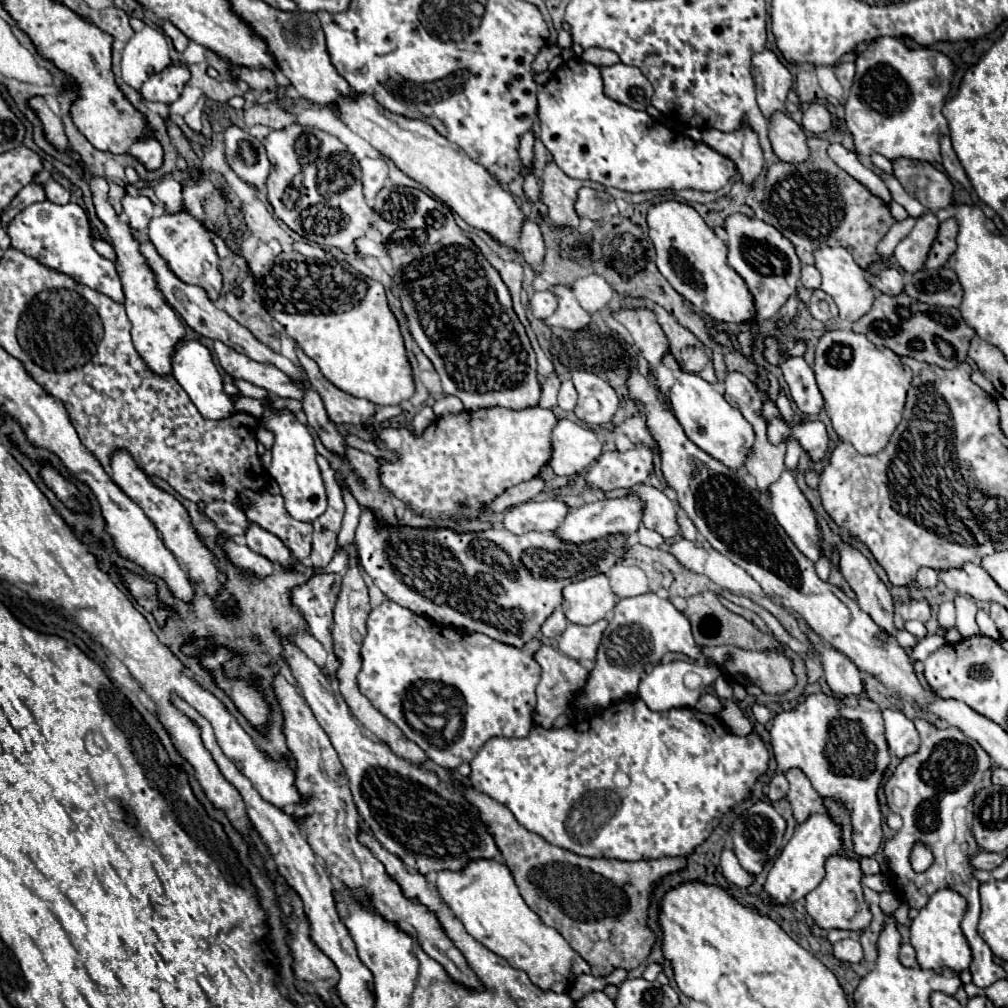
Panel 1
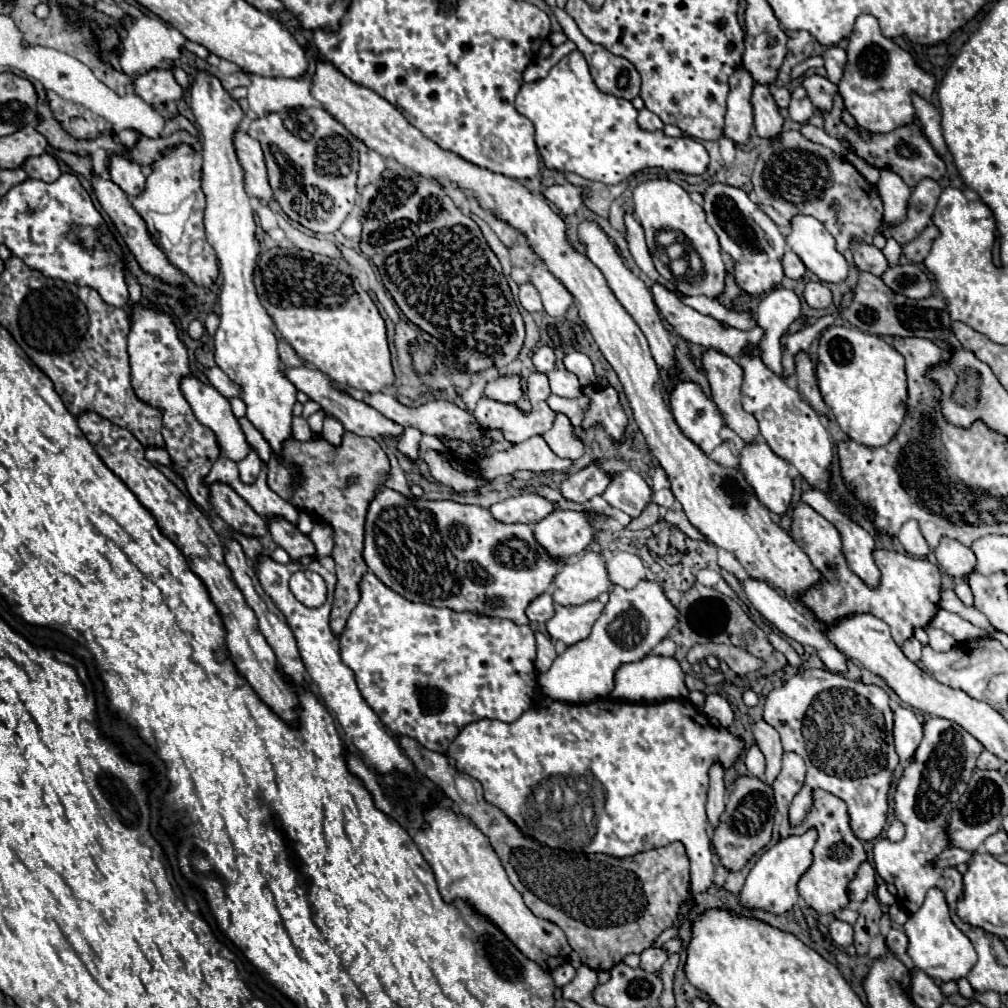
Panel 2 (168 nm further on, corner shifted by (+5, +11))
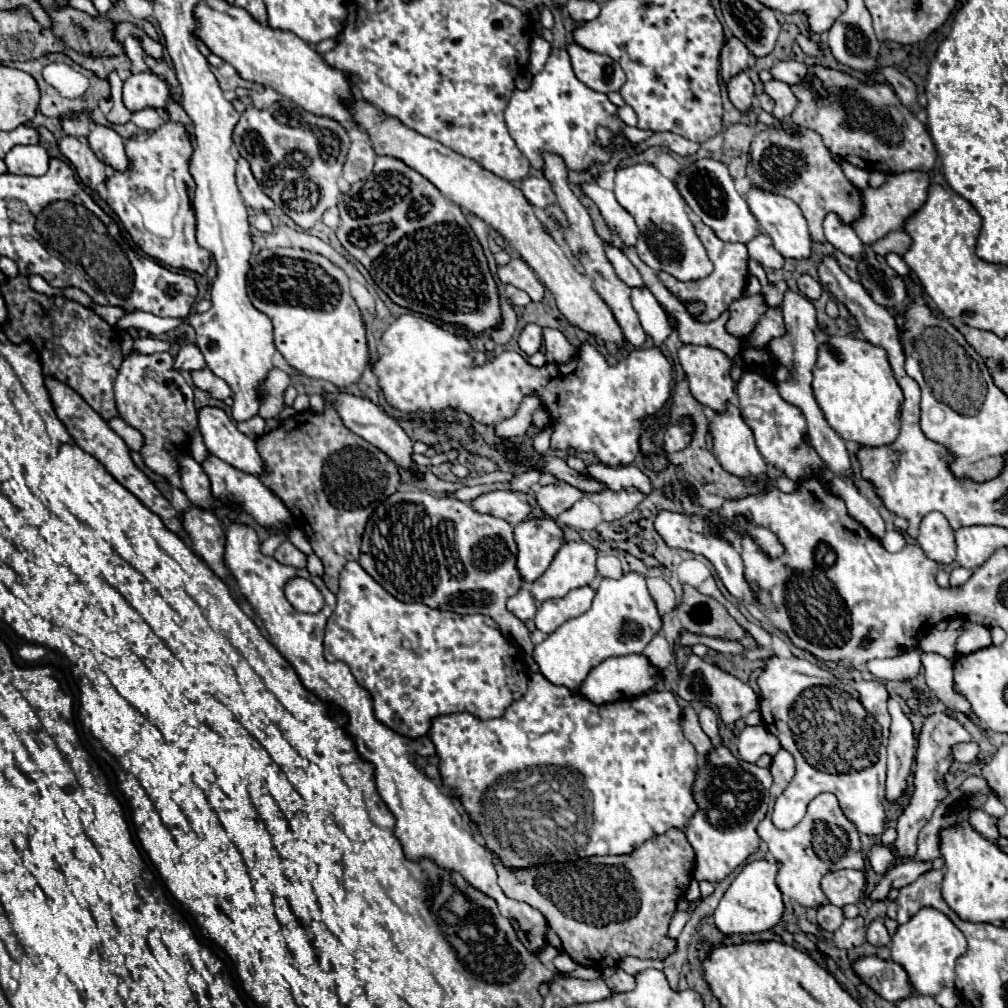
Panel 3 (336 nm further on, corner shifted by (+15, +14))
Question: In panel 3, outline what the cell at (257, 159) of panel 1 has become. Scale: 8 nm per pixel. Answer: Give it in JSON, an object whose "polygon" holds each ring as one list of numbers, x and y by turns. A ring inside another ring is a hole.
{"polygon":[[238,159,238,167,236,167,236,183,238,183,238,191,242,195,242,199,246,201,246,205,254,211,270,211,276,207,276,203,260,189,258,181,254,179,250,165,246,159]]}

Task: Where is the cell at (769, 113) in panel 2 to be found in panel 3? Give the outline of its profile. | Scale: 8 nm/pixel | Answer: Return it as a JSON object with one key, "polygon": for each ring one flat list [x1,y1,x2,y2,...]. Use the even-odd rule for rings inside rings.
{"polygon":[[744,71,730,77,726,81,726,89,728,89,728,99,732,101,732,105,736,109,740,109,744,113,750,111,750,103,752,103,752,97,754,97,754,85]]}

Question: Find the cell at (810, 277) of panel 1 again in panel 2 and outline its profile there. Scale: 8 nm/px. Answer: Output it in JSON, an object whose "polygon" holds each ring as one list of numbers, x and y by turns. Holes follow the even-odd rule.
{"polygon":[[788,250,786,252,786,256,784,256,784,274,788,276,788,278,794,278,794,280,800,280,802,276,804,276,804,272,806,272,806,266,802,264,802,260,798,258,798,254,794,254,792,250]]}

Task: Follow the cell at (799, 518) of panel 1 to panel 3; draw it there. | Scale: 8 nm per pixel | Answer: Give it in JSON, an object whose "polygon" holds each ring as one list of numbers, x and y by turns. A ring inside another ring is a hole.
{"polygon":[[728,403,722,413,716,413,714,419,708,423,708,429,712,435,712,451,726,471,730,471,742,479,752,479,752,481,760,479,766,473,766,461,762,459,760,451,756,449,752,429,744,423,740,409,734,403]]}

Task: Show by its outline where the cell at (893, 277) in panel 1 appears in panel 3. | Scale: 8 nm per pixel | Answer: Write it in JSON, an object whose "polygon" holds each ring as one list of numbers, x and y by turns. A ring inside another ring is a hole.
{"polygon":[[828,213,824,217,824,235,826,239,842,253,846,253,852,259,862,259,864,257,864,243,858,239,854,229,840,221,836,213]]}

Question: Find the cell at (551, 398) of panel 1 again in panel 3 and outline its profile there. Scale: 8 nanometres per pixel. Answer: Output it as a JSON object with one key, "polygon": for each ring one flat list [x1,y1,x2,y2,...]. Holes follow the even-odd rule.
{"polygon":[[534,323,526,325,522,331,520,331,520,337,518,337,518,345,520,349,526,353,526,355,534,355,536,351,540,351,542,347,542,329]]}

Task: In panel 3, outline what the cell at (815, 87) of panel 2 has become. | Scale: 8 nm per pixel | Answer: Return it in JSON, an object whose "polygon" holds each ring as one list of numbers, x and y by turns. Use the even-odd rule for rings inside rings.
{"polygon":[[780,61,776,63,772,69,770,69,772,77,778,79,778,81,784,81,788,85,794,85,794,83,800,83,806,75,808,75,808,65,804,63,798,63,798,61]]}

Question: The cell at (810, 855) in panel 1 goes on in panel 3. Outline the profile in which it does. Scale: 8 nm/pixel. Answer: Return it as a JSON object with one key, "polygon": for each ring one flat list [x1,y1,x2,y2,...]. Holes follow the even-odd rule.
{"polygon":[[766,859,752,861,740,871,740,875,734,879,734,883,724,893,724,897,720,899,714,911,714,925,720,933,724,933,726,937,744,935,744,933,762,933,772,929,780,921,784,903,782,903,782,893,774,881,776,871,778,871,778,863]]}

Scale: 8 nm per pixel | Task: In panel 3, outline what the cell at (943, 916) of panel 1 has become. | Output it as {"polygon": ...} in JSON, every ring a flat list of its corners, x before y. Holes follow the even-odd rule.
{"polygon":[[924,907,906,925,900,925,892,937,892,961,902,965,908,973,910,985,920,995,936,997,940,989,954,987,954,965,966,953,966,937,962,931,940,911]]}

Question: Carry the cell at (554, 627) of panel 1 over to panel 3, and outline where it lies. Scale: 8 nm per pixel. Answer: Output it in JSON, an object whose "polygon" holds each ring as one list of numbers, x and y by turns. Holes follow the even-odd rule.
{"polygon":[[520,589,514,597,510,597,510,599,506,601,506,607,508,607,508,611,514,613,520,621,532,619,532,617,536,615,536,609,538,609,538,605,536,605,536,601,532,599,532,595,530,595,528,589]]}

